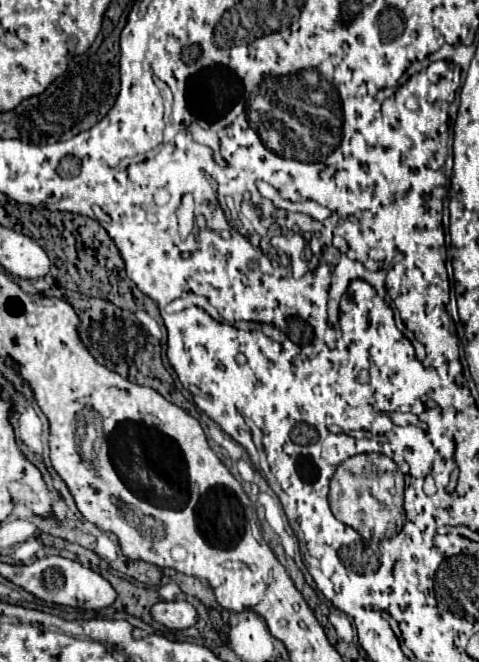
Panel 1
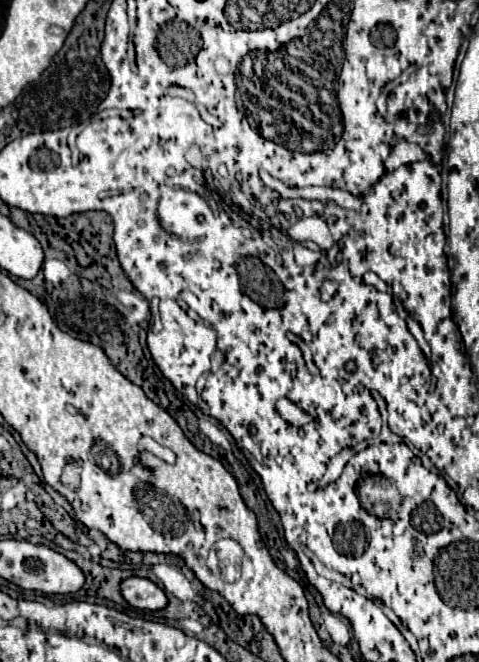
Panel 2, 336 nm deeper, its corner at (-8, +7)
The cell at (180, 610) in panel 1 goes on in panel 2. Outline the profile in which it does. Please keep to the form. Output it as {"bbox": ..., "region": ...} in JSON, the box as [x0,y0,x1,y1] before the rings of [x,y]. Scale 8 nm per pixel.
{"bbox":[122,577,168,611],"region":[[[128,577],[122,583],[122,595],[136,609],[160,611],[168,605],[166,593],[156,583],[142,577]]]}

